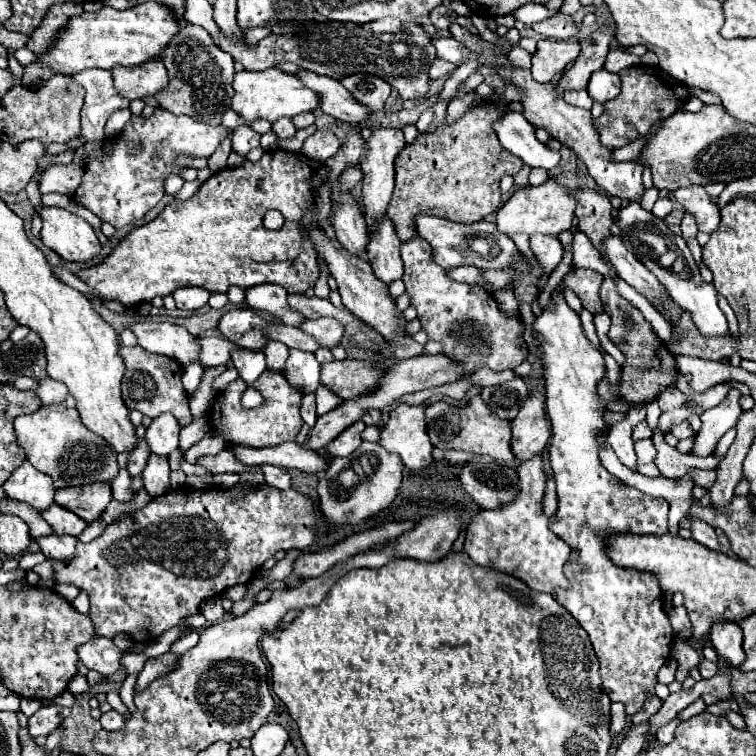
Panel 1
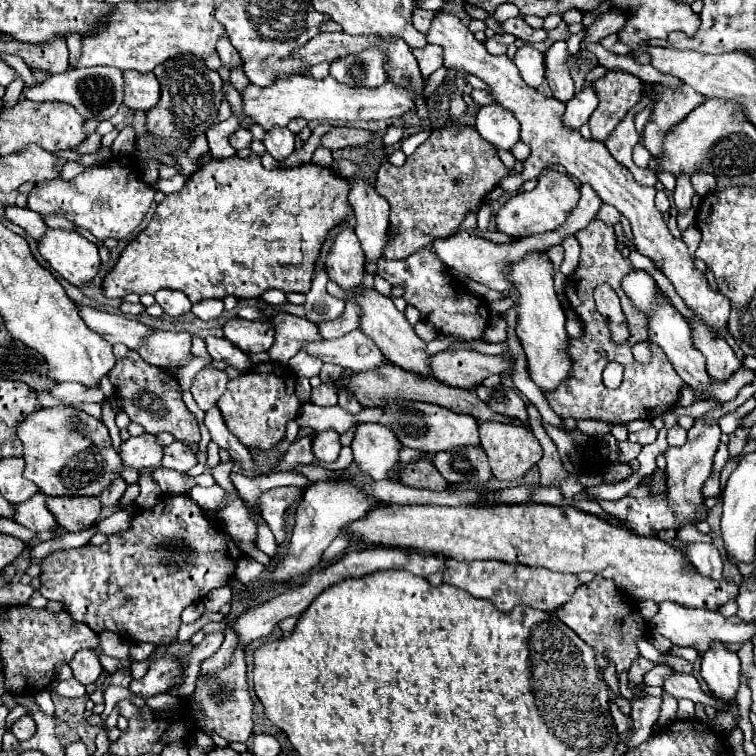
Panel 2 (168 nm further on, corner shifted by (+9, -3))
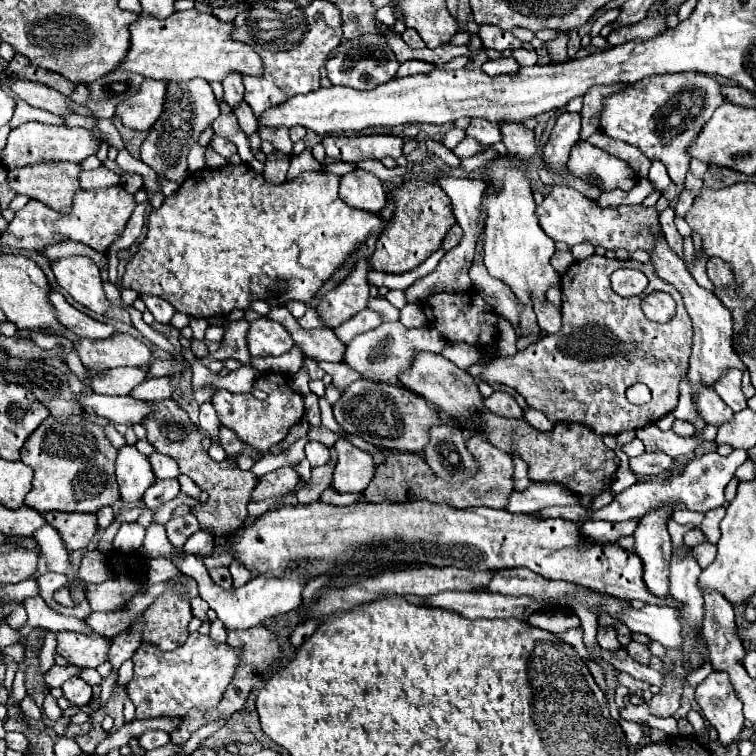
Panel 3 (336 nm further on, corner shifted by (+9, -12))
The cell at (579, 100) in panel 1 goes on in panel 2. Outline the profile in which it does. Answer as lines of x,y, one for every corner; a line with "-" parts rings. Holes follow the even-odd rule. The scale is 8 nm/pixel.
556,41
544,55
546,55
546,79
550,83
552,95
558,101
568,103
574,97
576,89
570,71
566,67
566,59
568,59
566,41

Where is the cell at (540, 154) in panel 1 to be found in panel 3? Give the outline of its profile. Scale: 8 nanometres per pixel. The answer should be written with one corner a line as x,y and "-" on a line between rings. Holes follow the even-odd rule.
472,118
470,120
470,126
466,128
466,136
476,138
484,146
492,146
492,144
502,140
498,124
490,124
488,120
482,120
482,118

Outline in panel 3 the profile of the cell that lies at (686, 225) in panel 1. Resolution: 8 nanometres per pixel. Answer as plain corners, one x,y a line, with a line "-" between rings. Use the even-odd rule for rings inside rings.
704,72
648,76
602,102
602,112
598,116
600,130
612,138
638,146
648,160
662,160
672,182
684,184
690,164
688,148
724,100
722,84

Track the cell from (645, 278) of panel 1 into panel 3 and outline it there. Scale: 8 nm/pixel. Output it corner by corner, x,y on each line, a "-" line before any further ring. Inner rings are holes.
700,388
698,394
698,410
706,424
710,426
722,426
732,420
734,412
720,400
720,396
714,392
714,388

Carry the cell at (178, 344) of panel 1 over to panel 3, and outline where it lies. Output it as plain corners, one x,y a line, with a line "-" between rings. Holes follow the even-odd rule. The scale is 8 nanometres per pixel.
50,290
50,304
56,310
56,320
70,332
74,332
76,336
84,336
84,338
106,338
116,334
116,330
110,324
92,320
90,316
82,314
80,310
76,310
74,306
70,306
66,302
66,298
58,292
58,290

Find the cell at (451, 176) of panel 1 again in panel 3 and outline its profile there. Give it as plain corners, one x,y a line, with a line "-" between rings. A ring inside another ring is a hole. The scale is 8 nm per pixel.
430,178
428,182
420,182
420,180
402,182
392,192
394,192
394,204
396,204
394,216
388,222
386,230
380,234
376,242
376,252
368,264
372,270
402,274
402,272
414,270
430,254
434,254
440,248
448,230
456,224
456,220
452,214
450,198
436,184
436,178

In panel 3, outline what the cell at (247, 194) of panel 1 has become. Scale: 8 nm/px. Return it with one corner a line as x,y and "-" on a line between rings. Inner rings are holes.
226,164
218,170
198,170
194,174
190,174
182,186
178,188
178,192
170,198
164,198
160,208
154,208
148,216
148,234
142,240
142,244
138,246
138,252
132,256
132,260
126,266
126,274
122,278
122,286
124,288
132,288
140,294
152,294
158,298
164,298
166,302
170,302
174,306
176,312
182,312
186,316
196,316
196,318
214,318
214,316
226,316
232,310
240,308
240,310
248,310
250,300
266,300
270,306
282,306
290,300
298,300
304,304
310,304
310,300
316,296
316,292
322,288
322,284
326,280
330,280
334,276
334,272
344,264
344,260
360,246
368,240
368,236
376,230
384,228
384,220
380,218
380,214
372,214
366,210
358,210
352,208
348,204
344,204
338,196
338,182
340,178
334,174
328,174
324,170
318,172
302,172
296,180
288,180
284,184
268,184
262,174
254,172
248,164

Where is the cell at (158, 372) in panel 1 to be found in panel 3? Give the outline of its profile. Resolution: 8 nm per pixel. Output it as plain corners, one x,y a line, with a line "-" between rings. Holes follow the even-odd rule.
174,400
156,402
156,410
152,412
152,416
148,416
142,422
142,426
148,432
146,440
156,448
156,452
174,458
178,462
182,474
190,476
198,488
208,492
206,502
192,506
192,512
198,518
200,530
206,530
214,536
220,536
222,532
228,532
230,528
242,526
242,522
246,520
246,514
248,514
246,504
250,502
250,492
254,490
258,478
252,472
240,470
230,460
214,462
202,446
204,436
198,432
196,426
192,426
188,414

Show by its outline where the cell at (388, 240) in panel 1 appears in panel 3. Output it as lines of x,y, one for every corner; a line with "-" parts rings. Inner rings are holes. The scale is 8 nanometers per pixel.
364,170
348,172
340,178
340,198
354,208
378,214
386,204
386,192
382,182

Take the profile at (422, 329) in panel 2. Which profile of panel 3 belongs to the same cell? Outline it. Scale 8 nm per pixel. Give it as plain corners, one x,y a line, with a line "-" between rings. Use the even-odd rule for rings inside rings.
382,322
378,328
368,330
356,336
346,346
344,362
354,368
362,378
374,382
390,382
396,380
400,372
408,370
418,352
434,352
440,354
446,346
446,340
436,328
422,326
422,328
406,328
402,322

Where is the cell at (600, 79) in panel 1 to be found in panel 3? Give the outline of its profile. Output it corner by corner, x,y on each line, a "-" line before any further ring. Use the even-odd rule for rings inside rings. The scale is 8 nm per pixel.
568,112
560,114
544,146
544,162
562,178
568,174
566,166
568,156
578,138
580,138
580,114
568,114

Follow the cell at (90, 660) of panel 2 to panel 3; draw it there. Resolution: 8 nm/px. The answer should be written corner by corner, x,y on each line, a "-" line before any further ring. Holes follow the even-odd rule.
70,678
60,688
64,698
74,706
86,706
92,700
92,688
82,678

